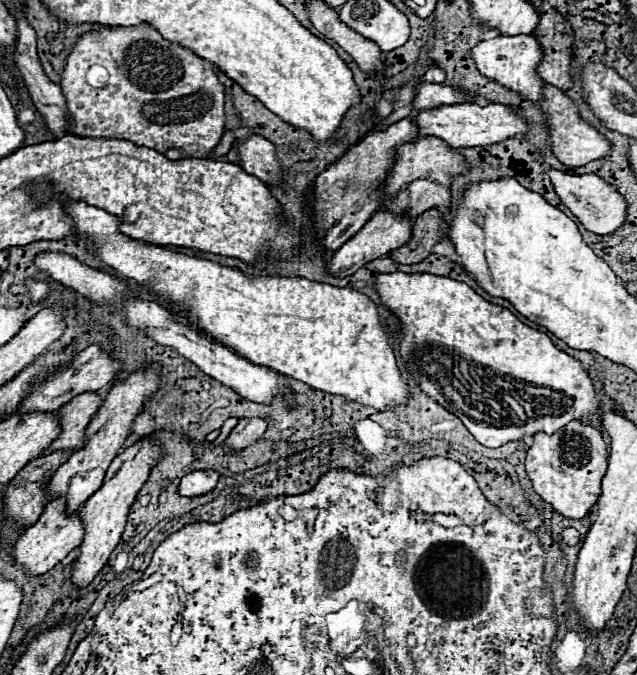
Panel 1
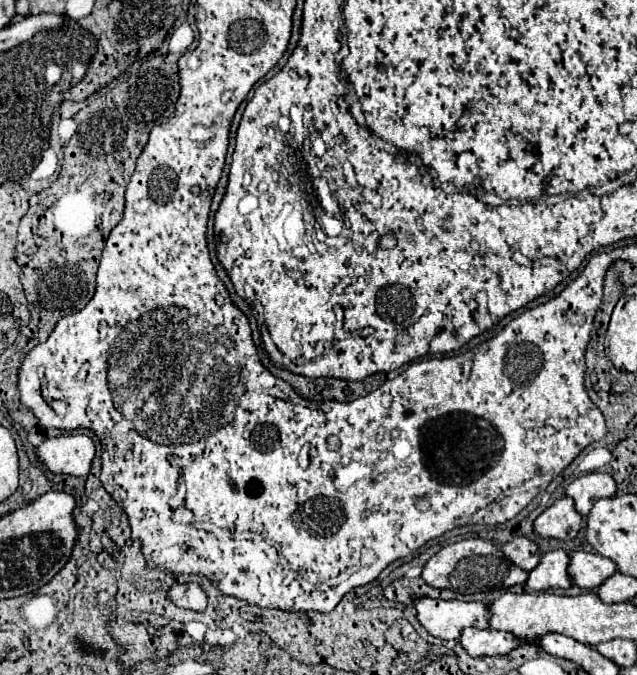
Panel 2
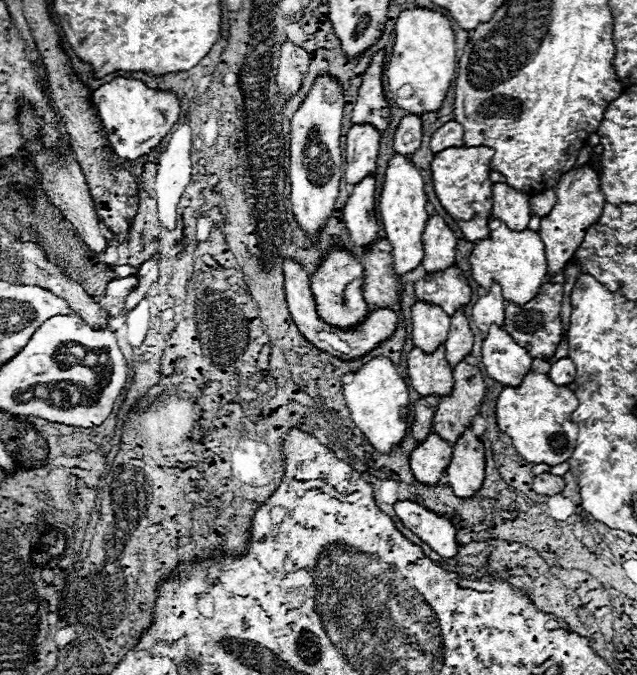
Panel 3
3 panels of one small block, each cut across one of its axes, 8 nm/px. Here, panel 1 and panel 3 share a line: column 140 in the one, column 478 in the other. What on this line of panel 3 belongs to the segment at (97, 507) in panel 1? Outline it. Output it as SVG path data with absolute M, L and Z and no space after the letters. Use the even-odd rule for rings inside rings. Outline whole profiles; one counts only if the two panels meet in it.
M470 428L452 446L452 460L446 468L446 484L456 492L456 496L468 498L484 482L484 446L474 436Z

